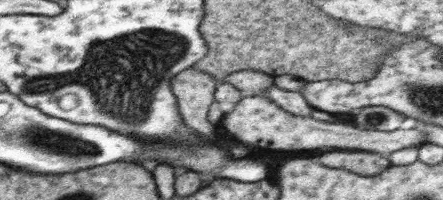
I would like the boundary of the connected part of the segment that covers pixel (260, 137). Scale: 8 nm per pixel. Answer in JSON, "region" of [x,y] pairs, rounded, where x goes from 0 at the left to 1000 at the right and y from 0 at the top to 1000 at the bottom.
{"region":[[[553,485],[544,495],[530,545],[508,585],[508,635],[512,655],[549,705],[549,715],[571,715],[594,745],[630,745],[630,755],[679,755],[679,745],[720,745],[720,735],[765,735],[765,745],[810,745],[810,755],[847,755],[847,765],[883,765],[901,755],[905,735],[928,735],[928,725],[955,725],[964,715],[962,680],[939,640],[905,655],[819,655],[801,645],[792,625],[774,615],[734,615],[716,605],[702,585],[661,585],[657,565],[630,545],[621,515],[612,515],[598,485]]]}

